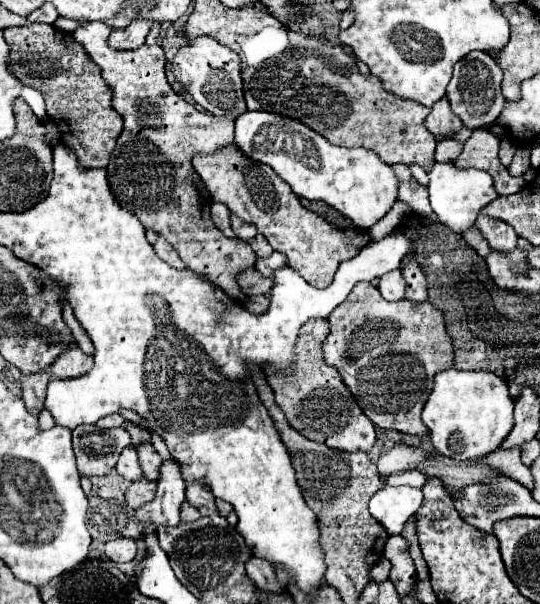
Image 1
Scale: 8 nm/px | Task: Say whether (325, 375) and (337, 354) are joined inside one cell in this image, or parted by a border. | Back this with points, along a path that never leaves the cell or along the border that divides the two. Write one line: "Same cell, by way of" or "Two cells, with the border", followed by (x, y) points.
Two cells, with the border (327, 318), (330, 332), (322, 343), (324, 361), (338, 370), (342, 381), (354, 396), (360, 409), (374, 422), (379, 431)

